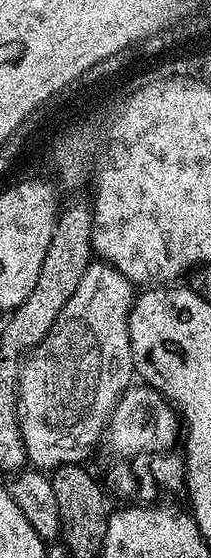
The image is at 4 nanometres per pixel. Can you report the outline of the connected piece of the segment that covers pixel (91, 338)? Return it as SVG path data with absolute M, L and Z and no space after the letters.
M95 260L88 267L84 279L80 279L80 287L76 287L72 299L64 303L64 311L60 311L56 323L52 323L52 331L48 331L46 338L27 352L18 384L18 418L26 455L33 468L53 471L61 465L85 462L94 444L103 440L110 412L136 377L128 335L128 319L135 296L134 282L105 261Z

